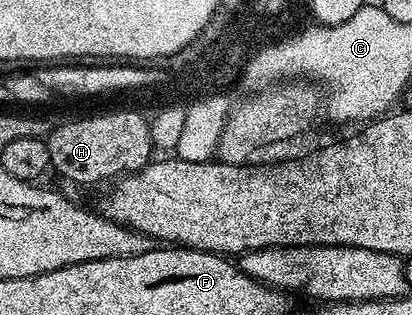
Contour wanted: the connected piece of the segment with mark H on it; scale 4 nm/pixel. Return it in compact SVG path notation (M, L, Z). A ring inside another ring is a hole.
M110 111L107 115L90 115L87 119L74 119L71 123L60 124L59 127L57 124L50 134L45 136L50 166L55 172L58 170L64 178L71 179L74 183L83 183L86 187L92 186L93 183L102 183L105 179L114 181L123 175L135 174L152 159L150 126L147 116L142 116L138 111Z

